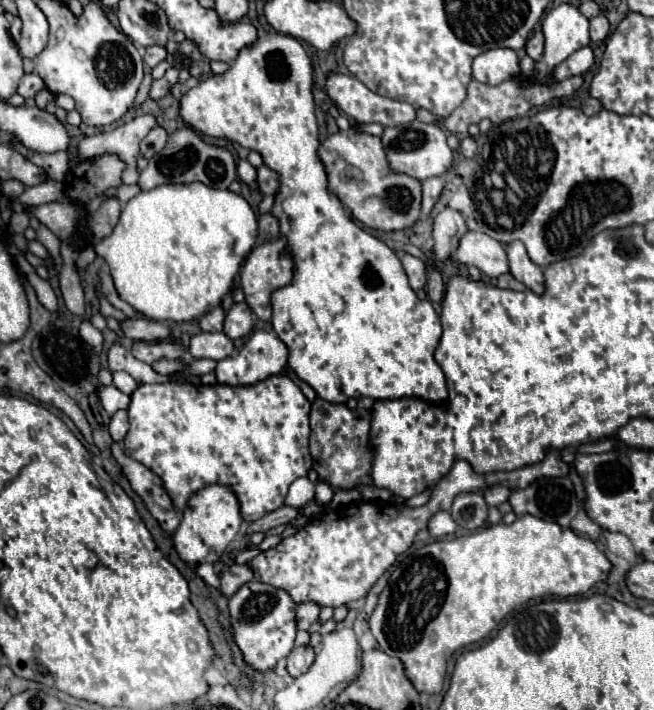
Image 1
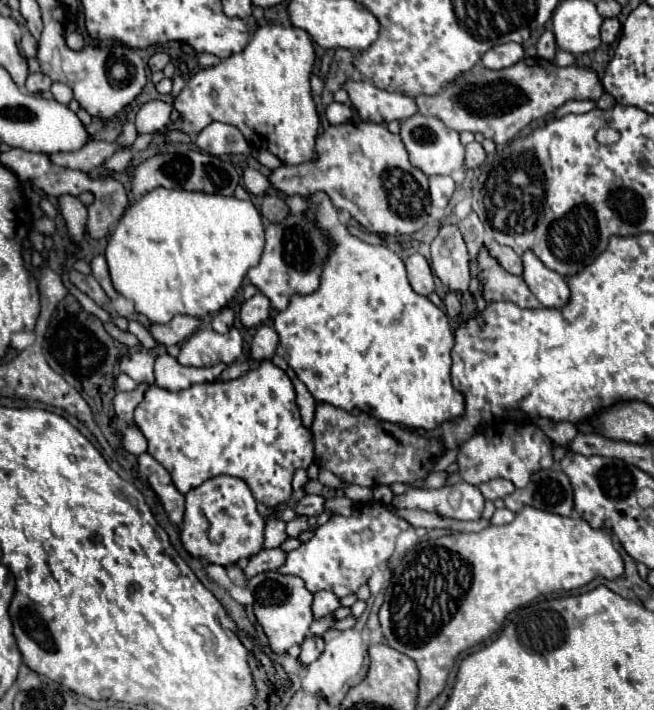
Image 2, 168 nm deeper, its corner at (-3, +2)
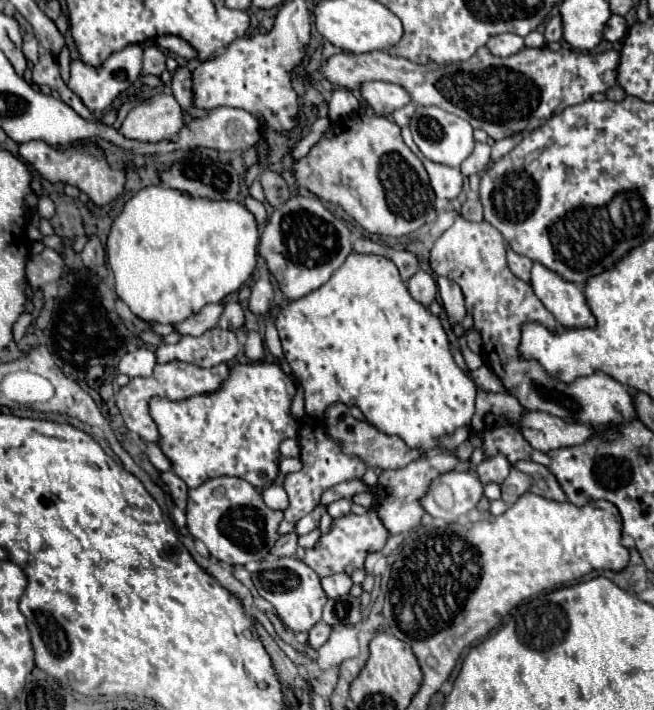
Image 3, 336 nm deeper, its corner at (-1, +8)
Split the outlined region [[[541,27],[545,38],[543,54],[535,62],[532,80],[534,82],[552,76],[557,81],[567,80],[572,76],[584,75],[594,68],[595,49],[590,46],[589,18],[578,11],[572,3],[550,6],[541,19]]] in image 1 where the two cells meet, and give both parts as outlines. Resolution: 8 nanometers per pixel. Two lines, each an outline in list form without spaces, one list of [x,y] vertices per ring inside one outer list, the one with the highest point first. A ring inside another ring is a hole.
[[[562,3],[559,4],[559,6],[550,6],[543,15],[541,22],[541,32],[543,32],[545,42],[543,54],[540,59],[535,62],[532,77],[534,82],[551,76],[554,69],[559,66],[561,62],[564,62],[570,54],[591,43],[589,35],[589,18],[583,16],[583,14],[578,11],[577,6],[572,5],[572,3]]]
[[[590,45],[583,46],[570,54],[564,62],[561,62],[554,69],[551,76],[557,81],[563,81],[572,78],[572,76],[584,75],[589,69],[595,66],[592,65],[592,62],[594,62],[594,54],[592,53],[595,53],[595,49]]]

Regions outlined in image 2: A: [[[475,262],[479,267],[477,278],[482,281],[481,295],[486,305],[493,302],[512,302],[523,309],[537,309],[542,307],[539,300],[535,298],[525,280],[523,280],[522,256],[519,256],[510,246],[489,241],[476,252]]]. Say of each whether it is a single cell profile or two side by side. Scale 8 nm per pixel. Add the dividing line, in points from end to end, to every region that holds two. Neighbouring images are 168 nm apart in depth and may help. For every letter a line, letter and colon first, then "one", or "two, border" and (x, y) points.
A: two, border (487, 243), (488, 251), (498, 263), (504, 269), (521, 277)

